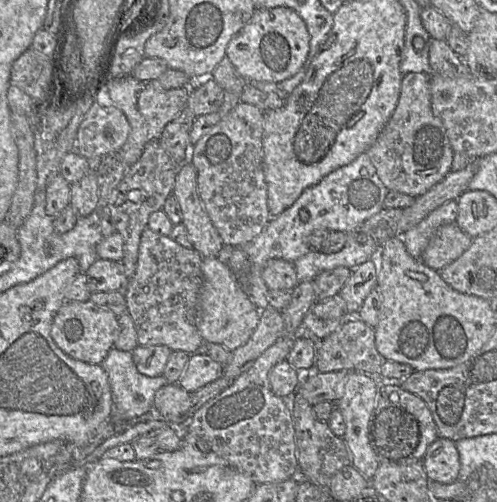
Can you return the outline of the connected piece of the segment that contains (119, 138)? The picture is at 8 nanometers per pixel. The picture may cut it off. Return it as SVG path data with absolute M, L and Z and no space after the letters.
M94 101L82 120L75 140L75 151L92 162L119 151L126 142L130 125L114 104L102 106Z

